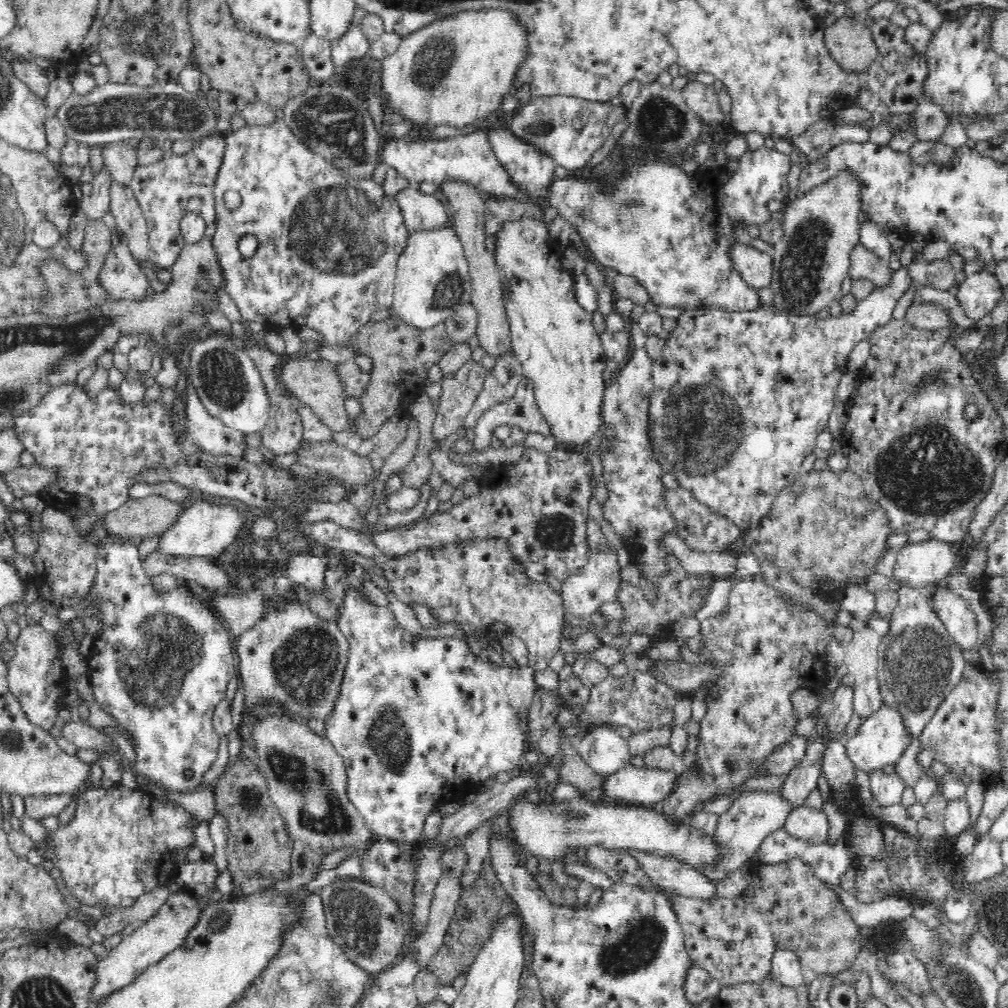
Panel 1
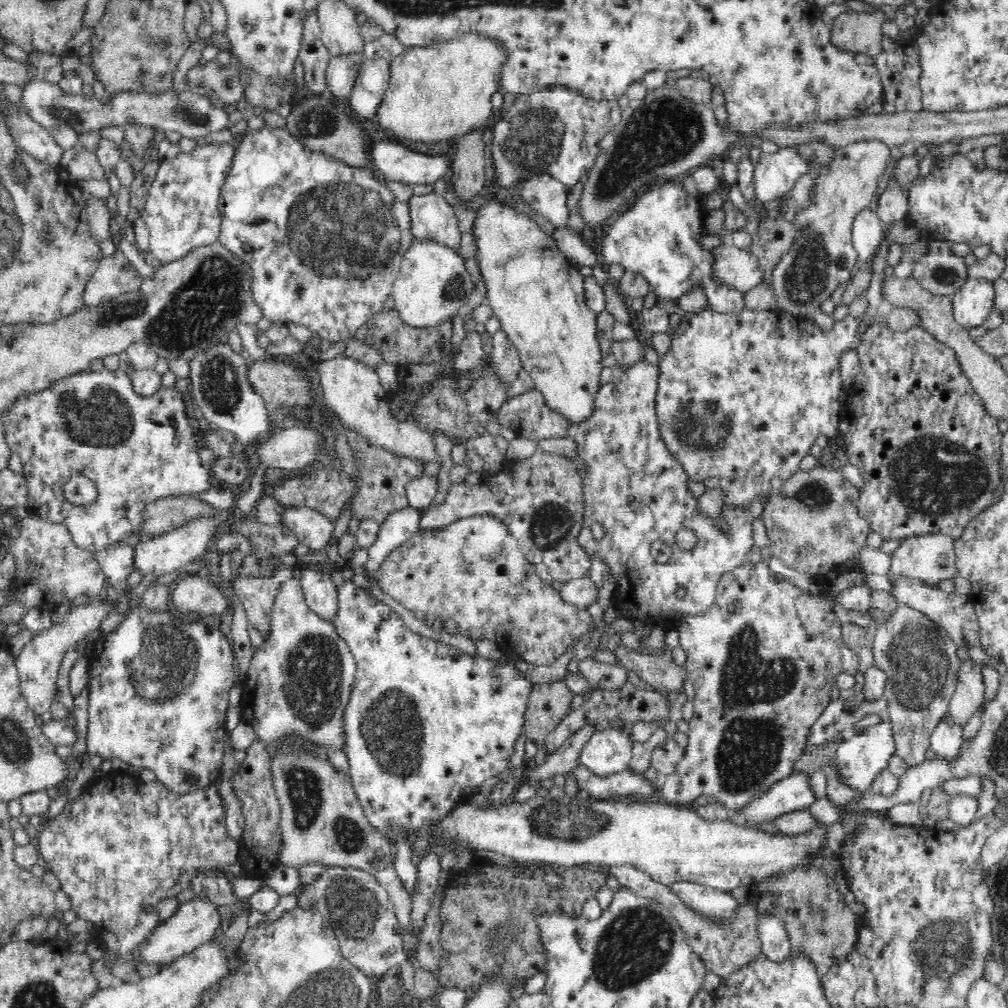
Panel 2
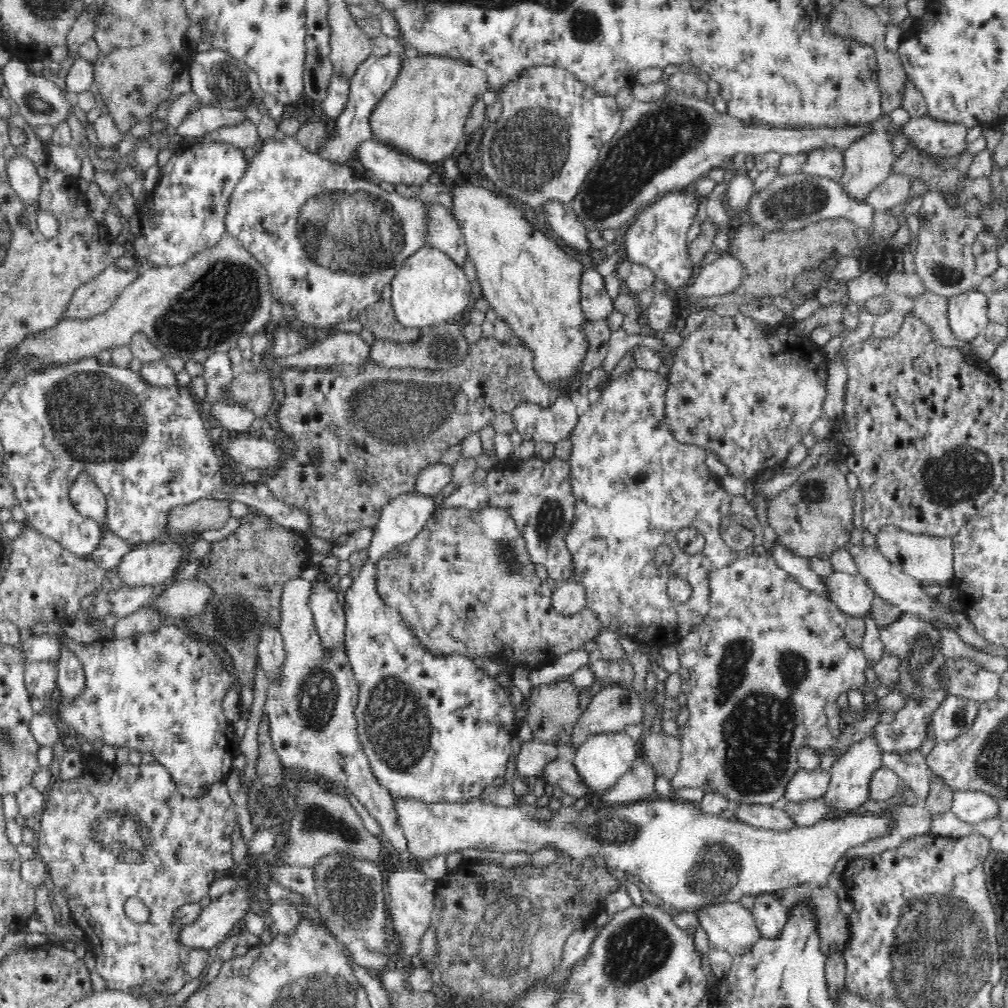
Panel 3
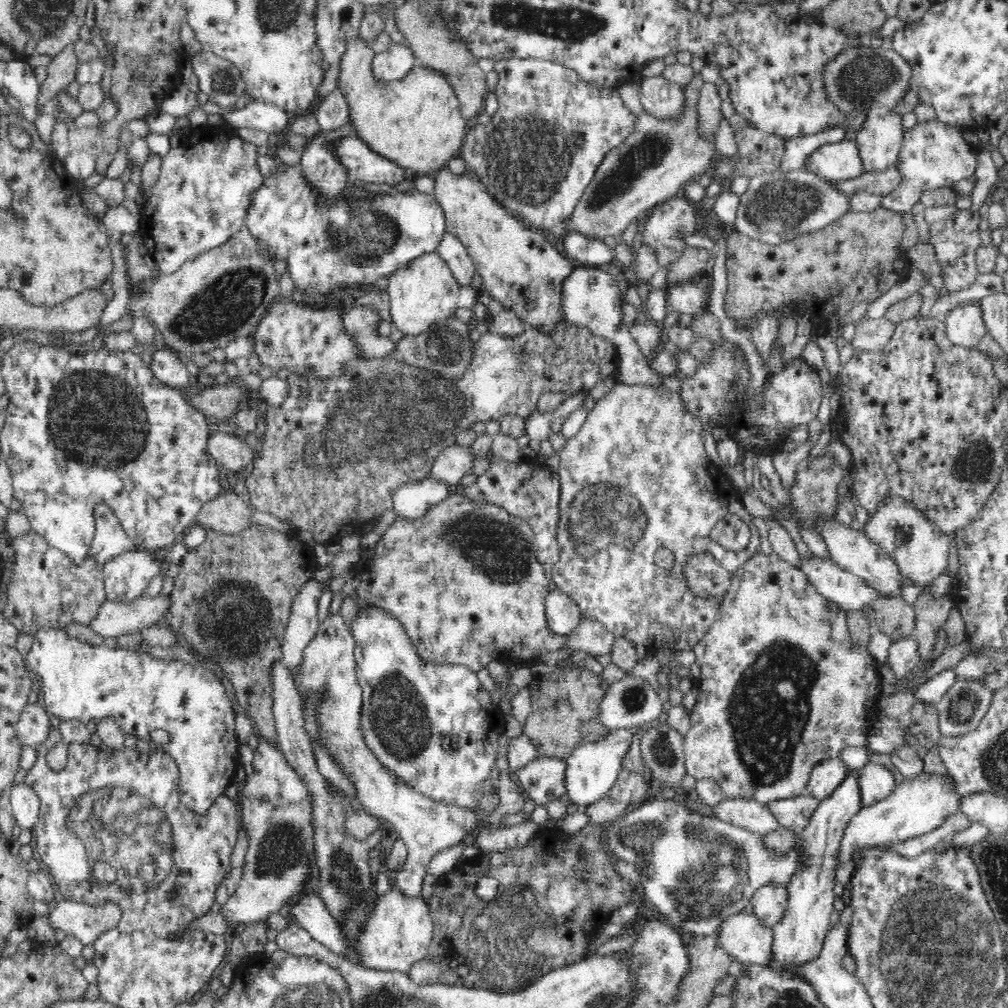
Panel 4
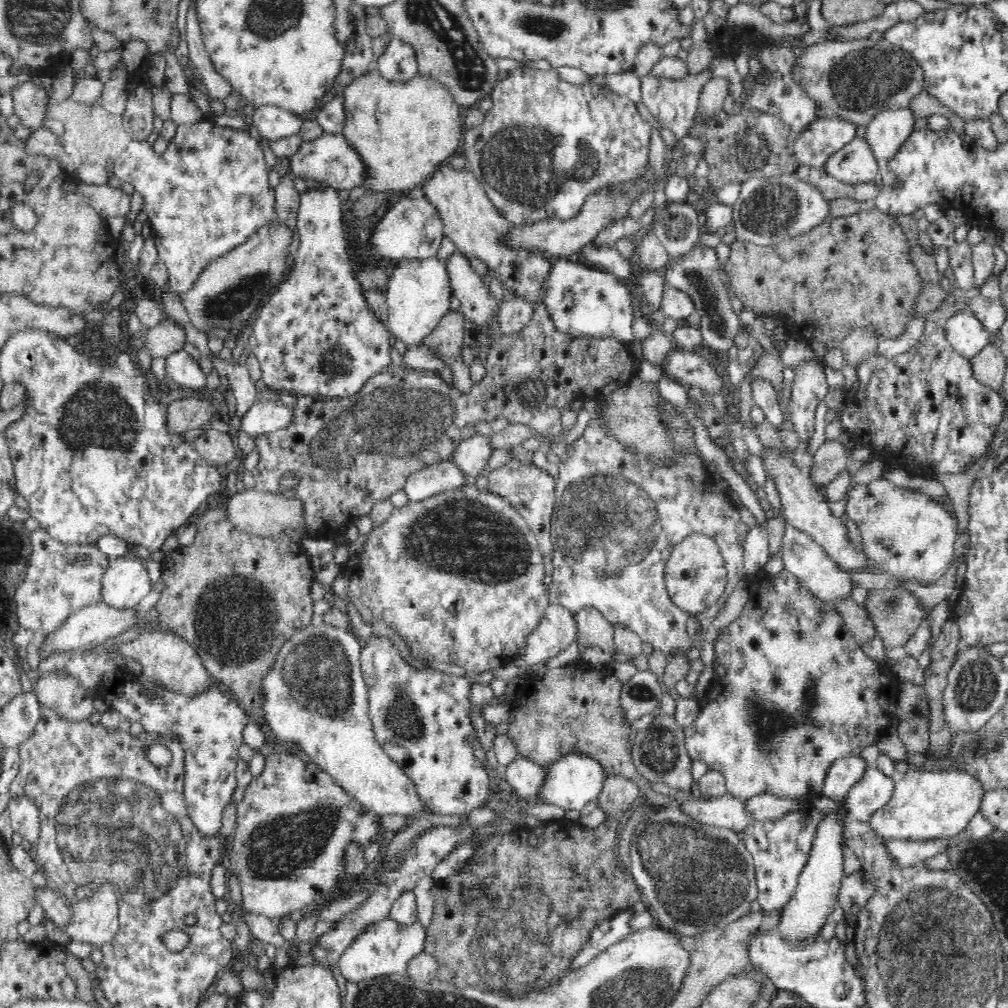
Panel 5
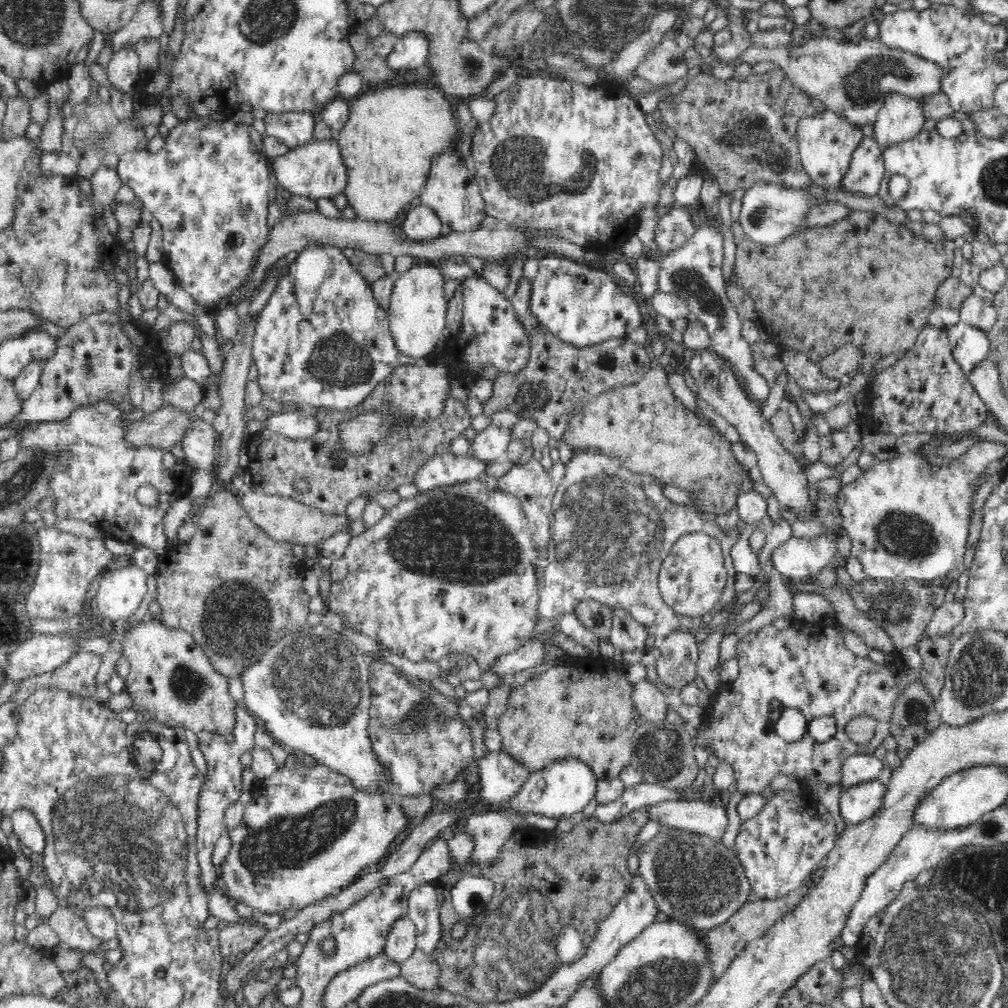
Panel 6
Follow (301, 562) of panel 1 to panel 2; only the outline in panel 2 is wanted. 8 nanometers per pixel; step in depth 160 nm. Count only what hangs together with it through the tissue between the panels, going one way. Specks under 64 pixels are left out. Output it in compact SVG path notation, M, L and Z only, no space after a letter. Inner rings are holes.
M312 564L300 572L300 585L310 609L322 619L332 622L337 611L337 587L324 572L313 570Z

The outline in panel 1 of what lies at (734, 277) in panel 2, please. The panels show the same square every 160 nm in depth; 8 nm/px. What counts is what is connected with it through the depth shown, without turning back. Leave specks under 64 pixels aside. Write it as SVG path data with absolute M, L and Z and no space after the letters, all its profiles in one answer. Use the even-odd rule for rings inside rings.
M736 243L732 251L734 267L740 271L740 276L757 290L769 287L773 276L773 260L770 254Z

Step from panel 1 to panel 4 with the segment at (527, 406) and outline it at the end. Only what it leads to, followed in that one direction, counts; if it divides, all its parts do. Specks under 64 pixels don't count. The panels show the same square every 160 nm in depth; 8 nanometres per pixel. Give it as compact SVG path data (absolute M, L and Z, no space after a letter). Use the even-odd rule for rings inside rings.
M567 396L555 410L540 412L536 409L525 418L525 434L532 440L548 440L552 434L558 434L566 418L582 406L584 396Z

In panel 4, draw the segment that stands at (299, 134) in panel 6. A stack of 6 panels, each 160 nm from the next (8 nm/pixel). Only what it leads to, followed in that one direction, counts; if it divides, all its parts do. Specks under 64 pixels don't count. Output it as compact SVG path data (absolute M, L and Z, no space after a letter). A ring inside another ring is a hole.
M253 100L240 110L221 111L226 124L248 130L262 130L268 132L273 138L286 131L291 115L274 104Z

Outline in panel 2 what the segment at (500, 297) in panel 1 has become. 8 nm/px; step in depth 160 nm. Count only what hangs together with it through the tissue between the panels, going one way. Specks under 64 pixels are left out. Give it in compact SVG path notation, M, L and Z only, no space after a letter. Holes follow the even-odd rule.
M474 131L463 135L457 143L457 152L450 177L452 192L458 198L462 208L468 208L476 196L484 190L486 184L486 150L489 148L482 140L482 131Z

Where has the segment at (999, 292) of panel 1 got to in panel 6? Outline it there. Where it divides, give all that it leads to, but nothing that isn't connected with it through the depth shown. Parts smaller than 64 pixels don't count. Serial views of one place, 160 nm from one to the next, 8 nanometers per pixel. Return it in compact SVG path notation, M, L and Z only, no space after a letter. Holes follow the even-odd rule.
M962 320L945 329L954 359L970 372L983 358L989 356L990 339L987 331Z

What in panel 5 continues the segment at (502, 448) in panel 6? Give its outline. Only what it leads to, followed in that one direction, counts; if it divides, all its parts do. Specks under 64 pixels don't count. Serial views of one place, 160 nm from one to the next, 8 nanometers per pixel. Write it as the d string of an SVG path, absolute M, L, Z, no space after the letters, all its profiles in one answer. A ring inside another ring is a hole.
M476 433L474 436L459 441L451 449L451 455L447 461L455 464L464 477L473 481L488 465L492 449L490 436Z

